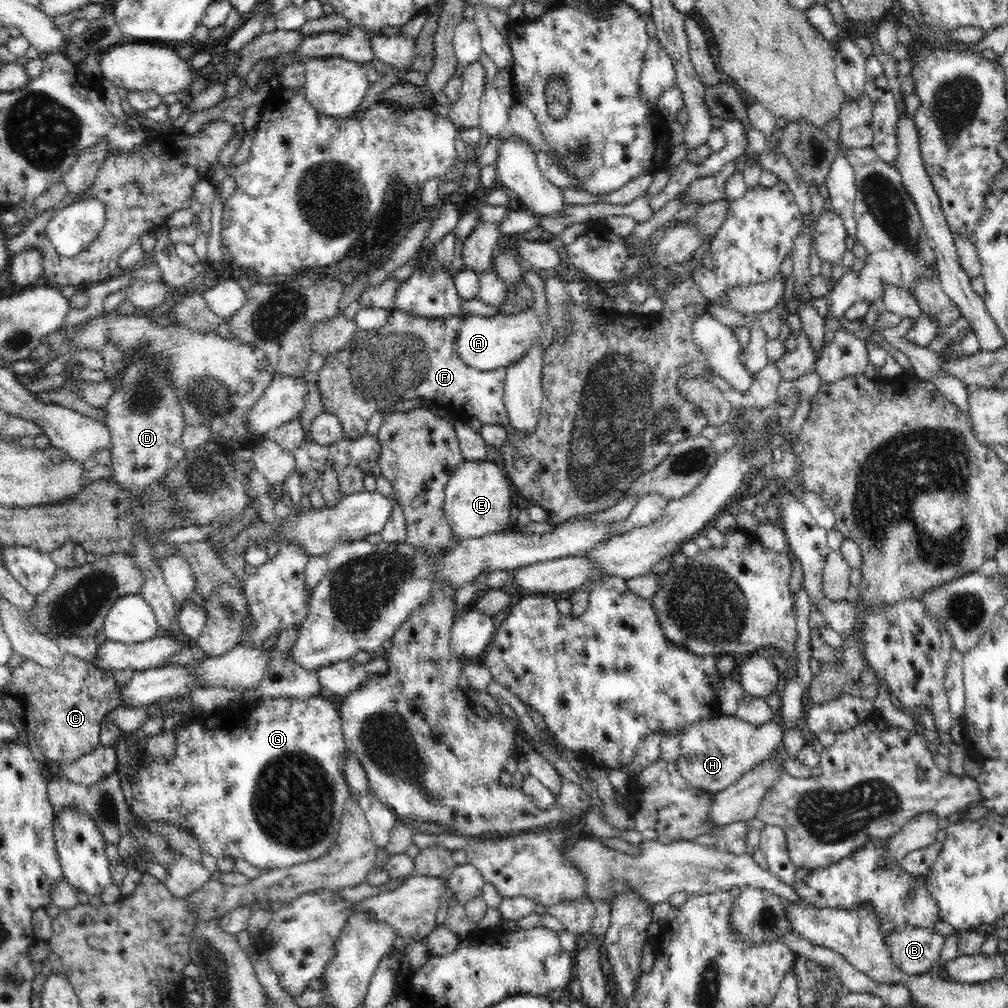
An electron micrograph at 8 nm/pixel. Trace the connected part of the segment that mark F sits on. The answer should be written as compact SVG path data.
M390 309L390 311L391 315L384 326L381 326L376 331L370 332L370 334L368 332L363 333L362 331L354 333L352 338L349 338L349 341L337 353L326 357L324 366L322 366L322 369L318 372L318 380L316 380L316 384L320 389L320 393L322 393L324 411L338 416L346 440L358 440L358 438L367 435L367 422L375 412L383 407L395 405L398 402L403 402L403 400L413 400L418 398L426 398L428 402L437 403L442 407L448 406L448 409L451 410L452 413L457 413L462 417L474 417L480 421L482 425L494 424L504 427L510 424L508 423L508 411L506 411L506 405L504 405L505 368L494 369L491 371L480 371L470 368L470 366L466 365L464 361L460 360L460 356L456 353L456 338L458 338L458 332L460 332L460 326L462 326L463 322L460 317L428 318L420 315L410 315L408 311L402 311L402 309Z

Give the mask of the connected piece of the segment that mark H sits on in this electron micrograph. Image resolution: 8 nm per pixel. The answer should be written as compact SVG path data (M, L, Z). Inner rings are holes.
M721 712L718 713L720 715L717 717L708 717L706 720L692 723L683 728L680 753L676 761L676 767L678 767L682 778L686 779L690 785L700 787L700 789L712 794L716 794L727 786L734 784L747 770L769 757L781 744L782 738L782 728L776 722L768 721L760 726L752 726L752 724L742 721L736 714L725 715Z

